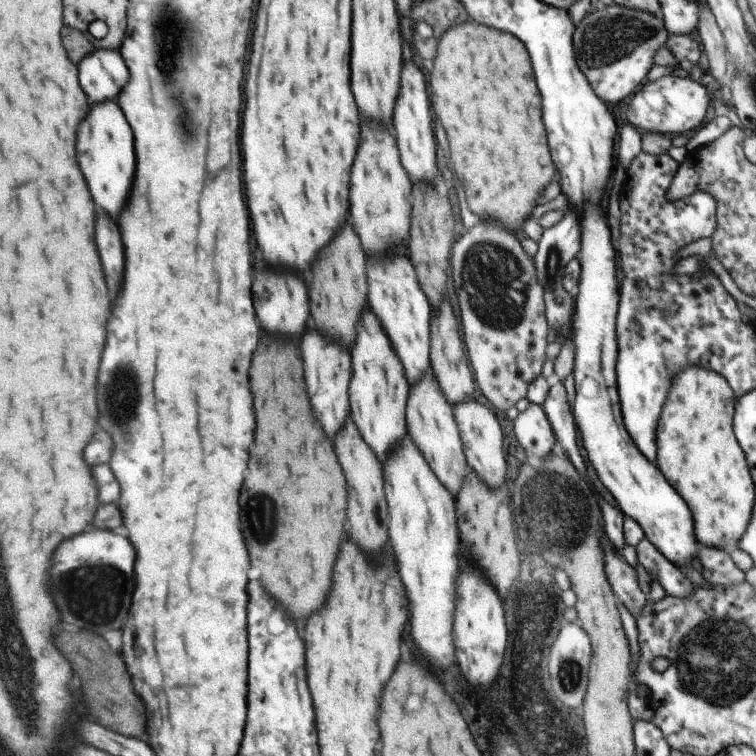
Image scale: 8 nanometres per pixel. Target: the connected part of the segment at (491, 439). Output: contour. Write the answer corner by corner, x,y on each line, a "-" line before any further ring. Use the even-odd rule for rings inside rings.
467,400
467,402
455,404
455,418
461,430
461,440
465,440
465,456
469,456
469,470
477,472
479,478
491,488
501,486
503,476
505,476
505,460
503,460
503,450
501,450
503,434
491,410
485,408
483,402
479,400

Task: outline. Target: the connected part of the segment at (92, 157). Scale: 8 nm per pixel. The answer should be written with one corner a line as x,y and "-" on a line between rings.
105,102
91,108
87,120
81,120
81,128
77,132
77,150
81,168
85,178
89,180
89,188
93,188
93,198
97,206
101,206
111,216
119,216
123,210
123,202
131,196
131,186
137,170
135,158
135,142
133,130
117,102

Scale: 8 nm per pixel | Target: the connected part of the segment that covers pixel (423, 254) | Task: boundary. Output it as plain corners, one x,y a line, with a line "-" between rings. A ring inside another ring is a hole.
413,184
413,228
409,228
409,240
407,240
407,248
409,248
409,258
411,264
417,272
417,280
419,286
425,294
427,300
433,300
435,312
439,308
439,302
445,298
443,296
443,288
445,288
445,280
447,280
447,266
451,262
449,252
453,252
451,248
451,240
453,238
453,210
449,206
449,200
443,196
439,196
435,192
435,186
429,184

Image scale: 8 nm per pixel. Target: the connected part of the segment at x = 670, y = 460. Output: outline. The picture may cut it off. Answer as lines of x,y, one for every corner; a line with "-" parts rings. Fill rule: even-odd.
685,368
673,378
671,388
673,400
661,416
661,452
655,464
689,500
697,520
697,542
731,554
751,522
755,504
755,484
733,432
735,392
721,374
701,368

